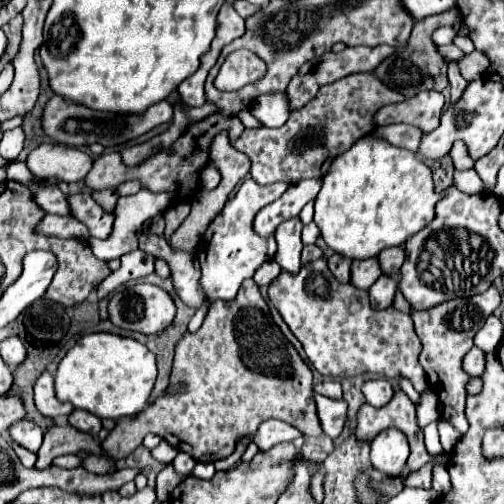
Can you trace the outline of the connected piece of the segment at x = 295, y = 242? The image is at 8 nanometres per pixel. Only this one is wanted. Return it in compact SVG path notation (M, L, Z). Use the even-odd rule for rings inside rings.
M299 217L289 219L285 223L281 223L275 231L275 239L277 239L277 253L275 253L275 261L279 263L281 271L287 271L291 275L297 275L301 265L301 221Z

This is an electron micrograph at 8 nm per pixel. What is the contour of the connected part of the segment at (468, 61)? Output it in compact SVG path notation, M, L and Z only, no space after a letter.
M473 51L469 57L461 59L459 67L461 67L461 75L467 79L467 81L473 81L473 79L479 79L483 77L483 73L487 73L487 57L485 53L481 51Z

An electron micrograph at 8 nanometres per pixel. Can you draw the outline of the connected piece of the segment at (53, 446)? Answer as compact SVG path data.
M71 425L67 427L51 427L45 433L43 445L37 451L37 463L35 469L45 469L51 465L51 461L57 455L67 455L67 453L77 453L77 451L87 451L91 455L103 455L101 441L73 429Z

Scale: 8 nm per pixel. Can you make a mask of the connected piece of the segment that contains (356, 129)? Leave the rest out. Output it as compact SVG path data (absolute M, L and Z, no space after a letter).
M353 73L341 81L323 85L317 95L299 109L299 119L291 117L279 129L245 129L231 145L251 159L251 177L259 185L279 181L293 185L301 179L321 179L337 155L377 129L373 117L381 107L403 99L401 93L383 85L373 73Z

